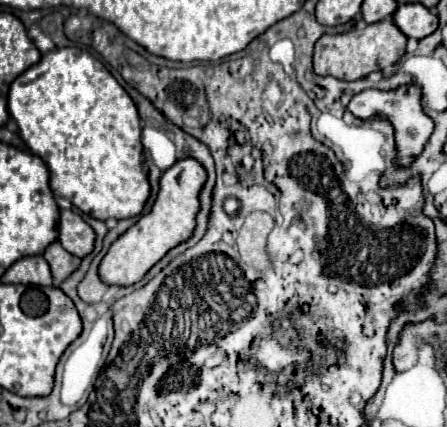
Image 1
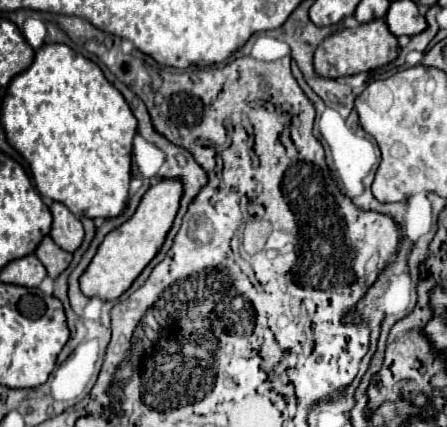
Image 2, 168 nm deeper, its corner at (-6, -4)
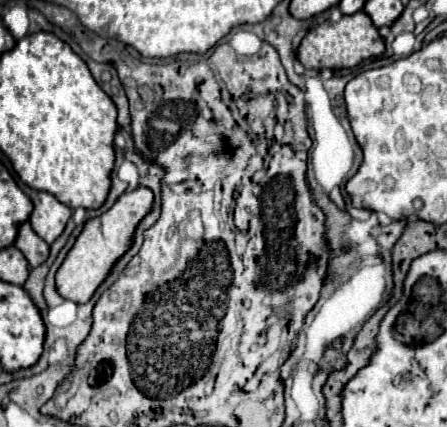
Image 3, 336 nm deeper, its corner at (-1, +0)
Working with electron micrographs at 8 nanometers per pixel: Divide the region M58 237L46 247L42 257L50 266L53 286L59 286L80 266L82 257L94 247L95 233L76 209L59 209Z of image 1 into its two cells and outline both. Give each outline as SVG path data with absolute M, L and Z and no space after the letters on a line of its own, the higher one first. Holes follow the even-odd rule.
M59 209L59 213L57 241L76 257L89 255L95 243L92 227L84 222L76 209Z
M57 240L48 245L44 253L41 254L50 266L53 286L59 286L62 281L65 281L80 266L81 258L66 251Z

